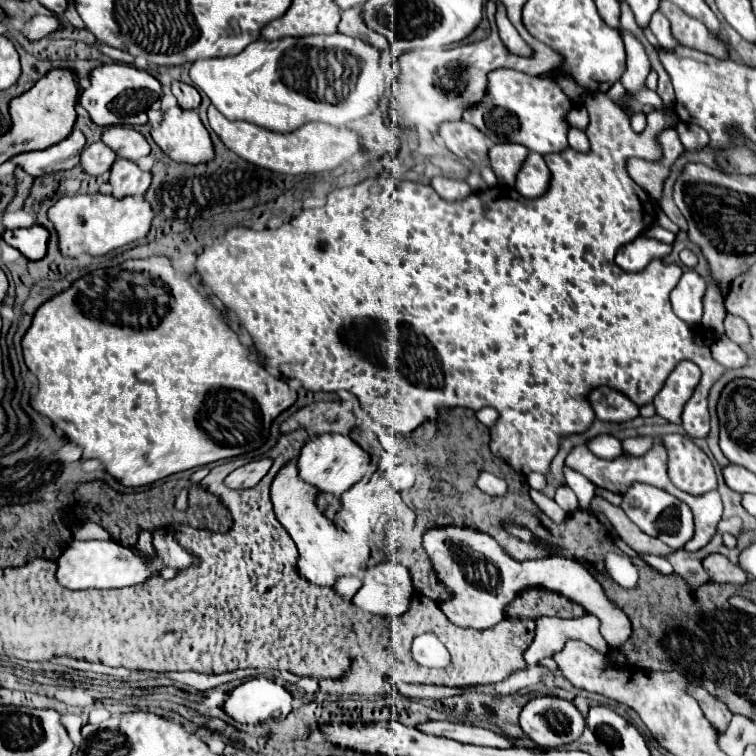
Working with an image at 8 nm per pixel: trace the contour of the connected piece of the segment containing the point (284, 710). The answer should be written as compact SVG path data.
M254 677L230 691L224 711L240 723L262 723L268 719L284 719L292 711L292 695L274 679Z

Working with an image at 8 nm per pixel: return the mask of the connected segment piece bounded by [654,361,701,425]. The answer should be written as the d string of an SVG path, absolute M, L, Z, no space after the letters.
M682 361L666 379L662 391L656 395L656 413L668 423L682 423L682 409L701 378L700 369L690 361Z

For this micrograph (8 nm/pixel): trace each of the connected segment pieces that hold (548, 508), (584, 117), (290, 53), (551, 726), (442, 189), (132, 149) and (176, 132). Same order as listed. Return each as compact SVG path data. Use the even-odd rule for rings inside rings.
M530 489L530 497L532 497L532 501L552 519L552 521L556 521L556 523L560 523L562 519L564 519L564 511L558 507L558 503L554 501L554 499L550 499L550 497L546 497L546 495L542 495L540 491L536 491L536 489Z
M574 105L568 115L566 115L566 123L570 127L576 127L576 129L584 129L588 125L588 111L584 105Z
M340 33L332 37L286 37L280 41L258 39L234 57L198 59L190 69L190 77L224 117L248 121L274 133L290 133L310 121L346 125L376 111L386 89L378 61L378 49ZM330 51L344 67L342 77L332 77L330 67L328 71L320 67L324 65L322 55Z
M544 695L528 701L520 713L524 733L542 747L562 747L576 741L586 721L568 699Z
M434 177L432 187L446 201L460 201L472 193L472 187L466 181L456 181L450 177Z
M126 125L106 127L102 133L102 143L110 147L116 153L116 157L128 161L138 161L140 157L146 157L150 153L150 145L144 139L144 135Z
M170 107L164 111L162 123L152 129L152 139L174 161L200 163L212 157L210 135L196 111Z

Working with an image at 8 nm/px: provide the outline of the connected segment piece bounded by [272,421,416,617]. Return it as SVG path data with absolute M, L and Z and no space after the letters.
M376 421L376 426L369 426L369 432L365 431L363 427L352 429L349 436L370 455L370 461L372 463L370 463L368 479L358 481L350 489L346 489L342 495L336 495L342 501L342 511L340 511L336 523L328 521L318 511L318 507L314 503L318 491L312 485L308 485L308 483L304 483L300 479L300 475L296 473L296 461L290 461L288 465L284 465L284 469L280 469L280 473L276 475L276 479L272 483L272 503L274 503L276 517L286 527L286 531L290 533L290 537L294 539L296 547L298 547L298 563L296 563L298 565L298 573L306 581L310 581L314 585L328 587L328 585L334 585L334 581L340 575L356 575L356 573L362 575L360 571L362 569L368 569L364 573L364 579L362 581L356 575L360 579L360 589L354 595L352 603L356 607L368 611L368 613L384 615L384 617L402 617L408 611L410 601L412 601L412 595L414 595L414 585L412 585L412 579L410 579L408 569L400 561L394 561L394 559L388 557L390 555L390 549L392 549L394 541L400 537L400 533L402 531L412 531L412 529L401 526L401 523L393 518L393 503L396 501L396 496L399 494L402 499L402 491L408 491L414 485L414 481L416 481L416 453L414 453L414 443L410 441L412 439L410 435L412 433L406 435L390 433L378 421Z

